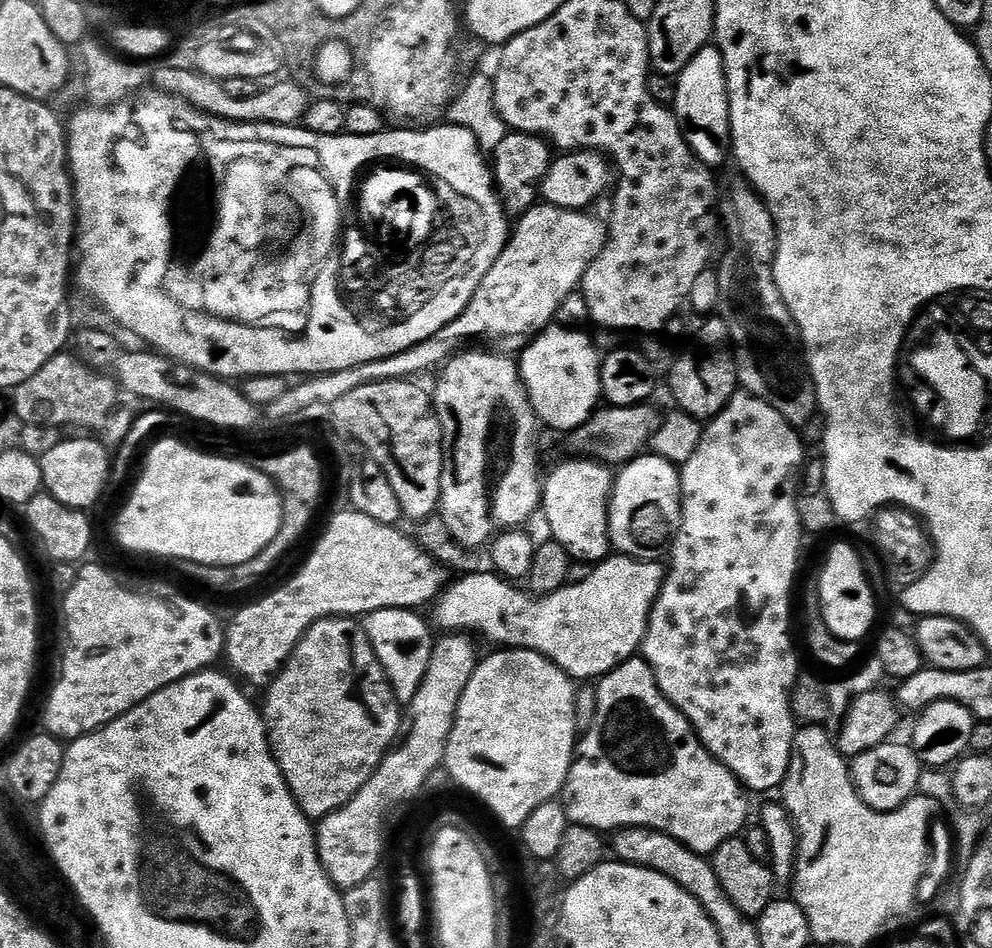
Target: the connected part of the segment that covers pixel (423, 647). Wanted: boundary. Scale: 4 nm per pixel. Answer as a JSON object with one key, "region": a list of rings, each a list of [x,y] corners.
{"region":[[[383,608],[369,612],[362,620],[366,638],[370,646],[374,646],[374,654],[394,690],[396,701],[402,706],[418,694],[418,686],[422,686],[422,678],[426,678],[426,666],[430,666],[434,635],[420,615],[410,608]]]}

